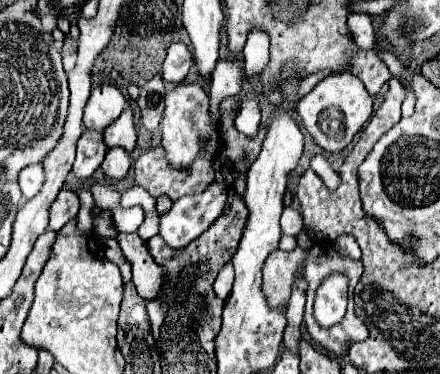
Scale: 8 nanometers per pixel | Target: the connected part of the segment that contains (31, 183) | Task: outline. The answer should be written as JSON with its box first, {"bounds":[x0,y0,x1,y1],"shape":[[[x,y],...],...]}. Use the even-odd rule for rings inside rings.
{"bounds":[19,164,45,200],"shape":[[[31,164],[25,170],[19,172],[19,186],[23,192],[23,198],[31,200],[39,194],[41,186],[45,182],[45,172],[43,172],[43,164]]]}

